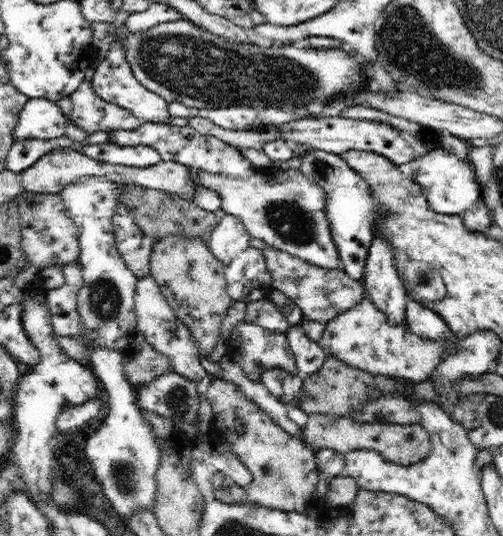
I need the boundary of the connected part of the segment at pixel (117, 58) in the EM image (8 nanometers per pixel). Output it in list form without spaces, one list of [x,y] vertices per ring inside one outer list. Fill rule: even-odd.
[[[113,41],[111,49],[107,52],[107,57],[96,68],[90,80],[90,86],[94,93],[107,102],[115,103],[121,108],[129,110],[142,122],[154,122],[167,124],[169,122],[168,104],[164,98],[158,94],[147,90],[133,74],[128,60],[125,58],[125,47],[121,41]]]

